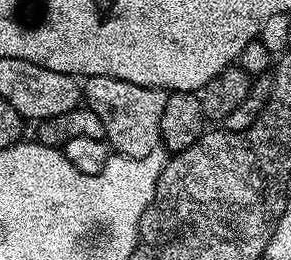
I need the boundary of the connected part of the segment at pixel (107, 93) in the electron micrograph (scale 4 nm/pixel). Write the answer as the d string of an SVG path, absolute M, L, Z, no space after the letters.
M91 75L84 80L83 99L95 117L103 121L105 139L116 154L142 159L160 144L159 121L163 117L163 105L167 105L167 94L160 87L131 85L131 81Z

